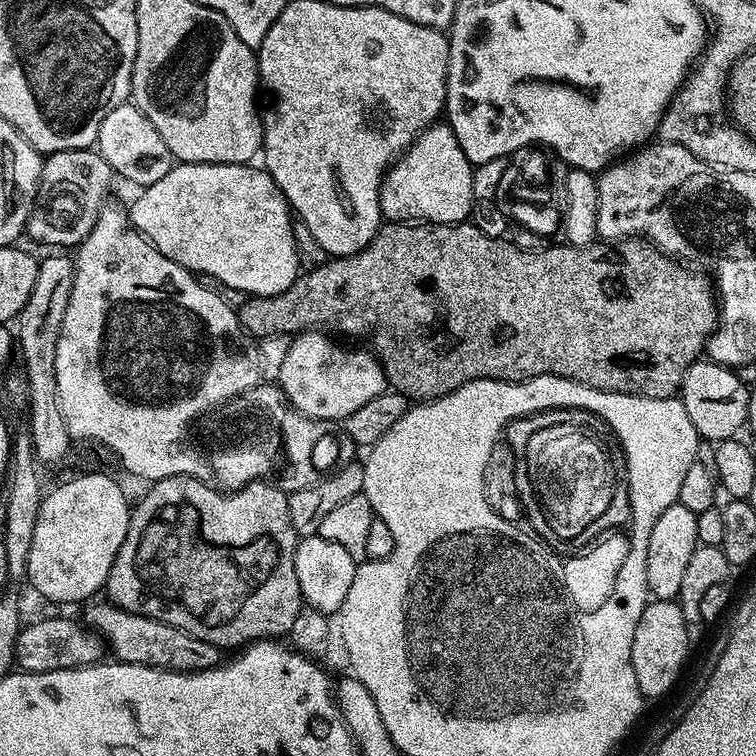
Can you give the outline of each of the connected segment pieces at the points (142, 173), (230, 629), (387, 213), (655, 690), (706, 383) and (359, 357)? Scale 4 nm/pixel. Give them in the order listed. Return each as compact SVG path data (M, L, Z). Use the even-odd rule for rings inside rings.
M131 102L120 104L106 118L102 118L102 126L98 130L95 147L100 156L117 177L129 180L132 184L147 186L158 182L174 166L174 157L166 142L162 142L162 134L154 130L154 122L142 114Z
M195 475L167 476L155 481L152 488L140 501L135 501L128 517L128 529L126 538L114 558L114 566L108 575L106 585L107 599L124 612L133 612L146 618L154 618L158 622L166 622L194 638L202 638L202 642L210 642L222 650L228 648L239 649L258 640L269 638L284 638L291 633L294 626L294 618L298 618L302 607L302 597L298 586L298 574L294 570L294 558L298 537L294 526L290 526L290 506L288 505L288 492L283 487L263 479L253 479L253 484L237 487L235 492L225 494L217 490L211 483L203 484L195 480Z
M437 122L431 124L420 137L417 138L405 151L404 155L389 167L384 174L384 181L380 183L380 215L388 222L427 222L429 224L458 224L467 221L472 215L472 174L474 165L462 154L462 146L458 146L458 138L454 138L454 130L447 123Z
M653 599L644 607L642 618L638 618L638 626L634 629L634 646L630 650L641 696L664 696L675 686L688 660L688 632L690 625L676 600Z
M695 360L686 370L684 381L678 389L678 399L686 406L694 430L708 442L731 440L748 422L748 397L750 389L735 376L731 367L717 364L715 360Z
M320 330L293 335L292 345L285 350L284 361L280 364L278 387L284 393L284 399L289 400L303 416L343 422L347 416L354 414L354 410L366 406L370 398L378 398L378 394L386 391L384 367L371 351L343 348L331 338Z

